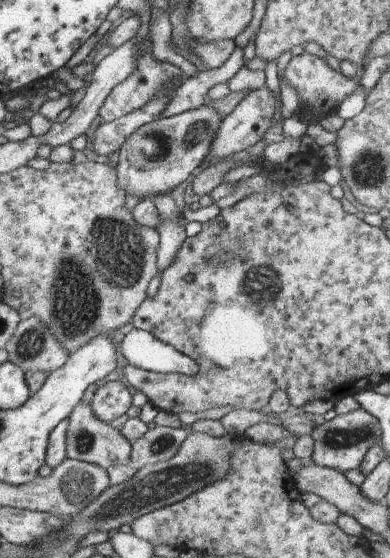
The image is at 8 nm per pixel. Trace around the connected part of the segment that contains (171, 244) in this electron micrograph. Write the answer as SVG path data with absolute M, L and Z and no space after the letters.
M168 193L152 195L150 198L158 214L156 232L159 235L159 246L156 254L156 269L162 273L176 259L177 253L186 242L183 215L178 210L176 202Z

